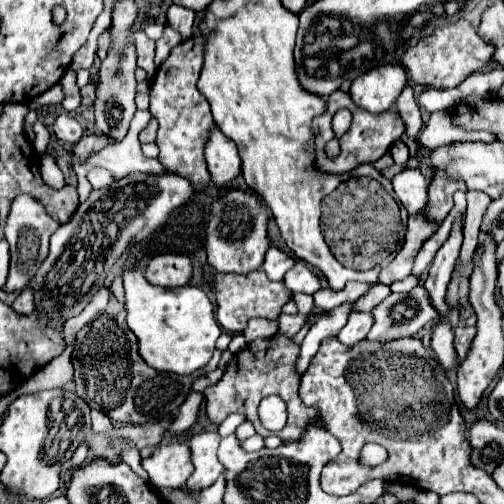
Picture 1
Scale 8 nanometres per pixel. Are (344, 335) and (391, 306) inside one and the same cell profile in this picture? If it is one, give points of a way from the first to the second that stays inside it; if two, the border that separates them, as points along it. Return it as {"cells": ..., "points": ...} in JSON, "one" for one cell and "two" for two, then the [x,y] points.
{"cells":"two","points":[[353,310],[371,312],[371,314],[373,315],[374,324],[371,328],[371,331],[369,332],[369,335],[367,336],[367,339]]}

